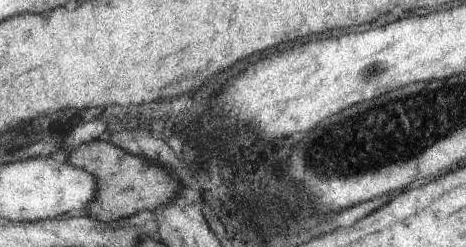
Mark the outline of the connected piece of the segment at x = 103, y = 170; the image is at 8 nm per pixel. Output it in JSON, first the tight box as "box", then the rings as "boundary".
{"box":[63,139,180,225],"boundary":[[[95,139],[78,145],[63,156],[66,163],[70,163],[72,167],[84,169],[86,173],[94,175],[98,183],[98,193],[94,201],[86,205],[85,213],[106,225],[111,221],[132,217],[134,213],[140,213],[142,209],[154,212],[156,207],[170,203],[180,193],[180,181],[176,181],[168,173],[168,169],[164,169],[162,165],[154,165],[148,159],[136,157],[112,142]]]}

